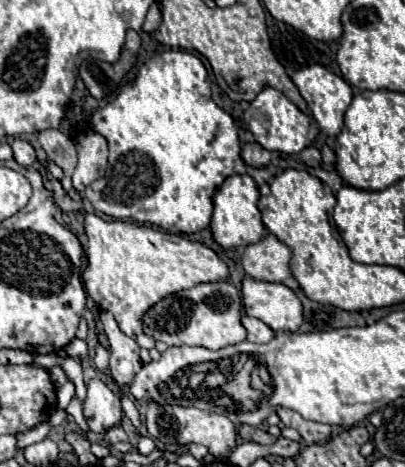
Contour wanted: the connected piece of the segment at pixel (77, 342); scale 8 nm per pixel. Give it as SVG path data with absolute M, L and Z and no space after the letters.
M74 339L74 341L66 347L66 351L68 351L72 357L80 357L80 359L86 359L86 357L88 357L88 345L86 345L86 341L82 341L82 339Z

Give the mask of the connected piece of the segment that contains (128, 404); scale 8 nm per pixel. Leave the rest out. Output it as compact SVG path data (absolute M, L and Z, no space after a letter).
M122 395L122 407L124 407L124 413L126 413L126 417L136 425L136 427L140 427L142 423L140 423L140 417L138 417L138 409L136 409L136 405L134 405L134 399L130 397L130 395Z

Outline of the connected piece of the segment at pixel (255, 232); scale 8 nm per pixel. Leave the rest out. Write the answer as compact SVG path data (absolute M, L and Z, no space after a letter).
M232 175L218 187L214 195L214 215L210 223L210 231L218 245L222 245L224 249L246 247L250 243L258 243L266 235L262 215L258 209L258 199L260 193L256 181L250 175Z

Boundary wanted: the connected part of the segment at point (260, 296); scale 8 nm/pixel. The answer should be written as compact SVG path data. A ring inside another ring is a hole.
M246 277L242 281L242 297L246 313L264 321L274 331L296 333L302 325L302 303L298 295L282 283Z

